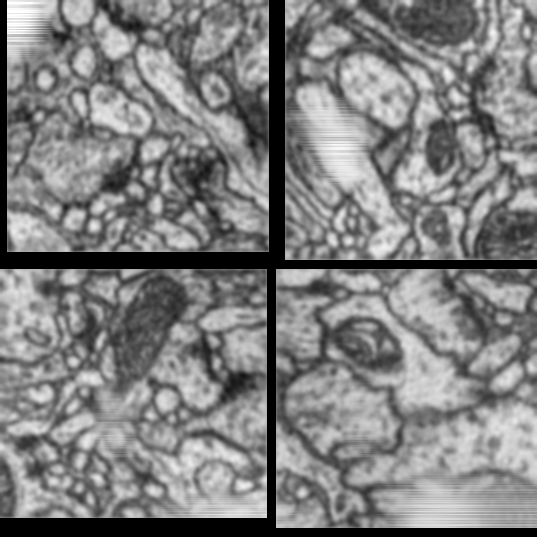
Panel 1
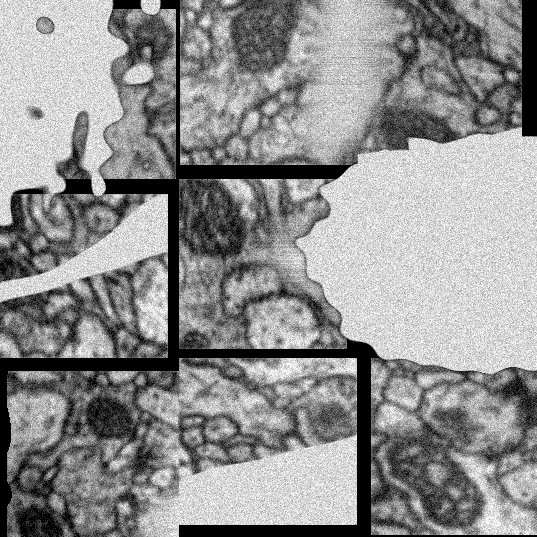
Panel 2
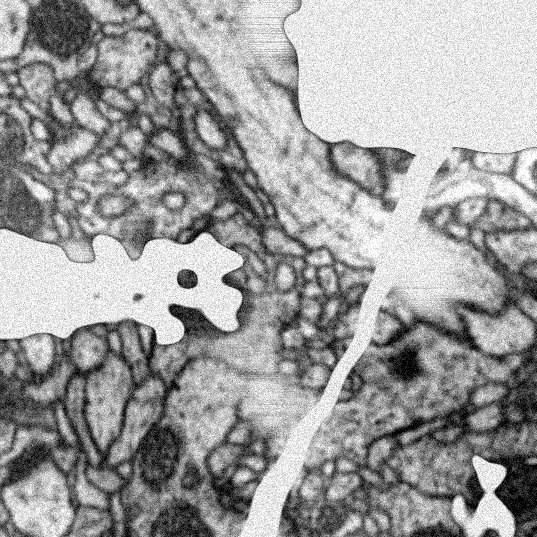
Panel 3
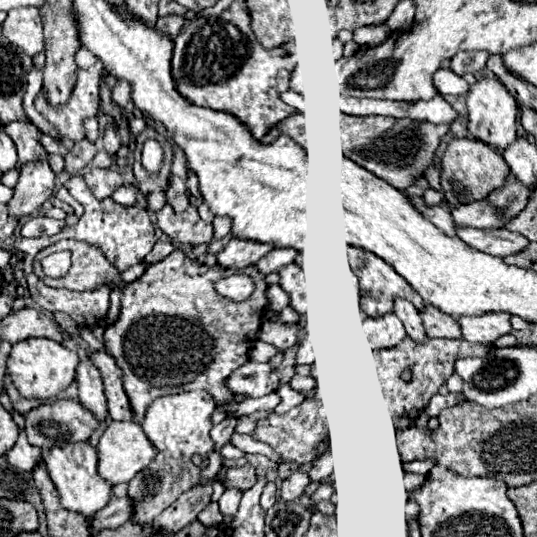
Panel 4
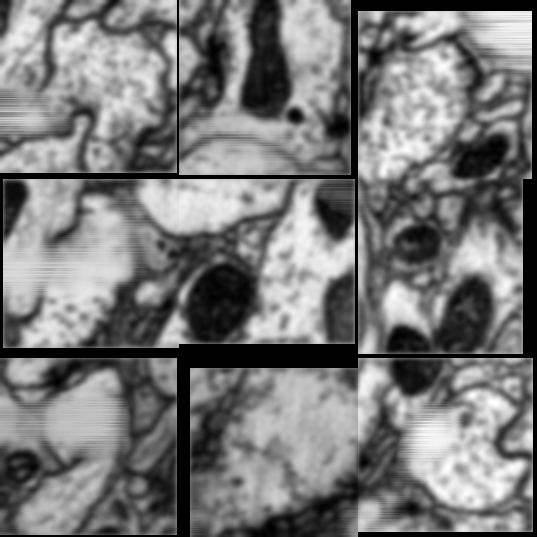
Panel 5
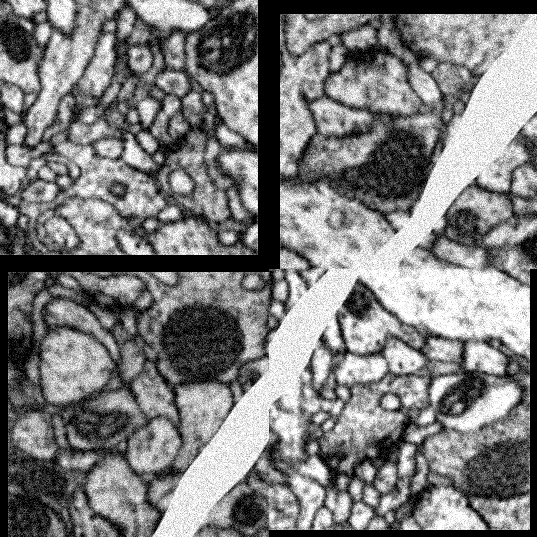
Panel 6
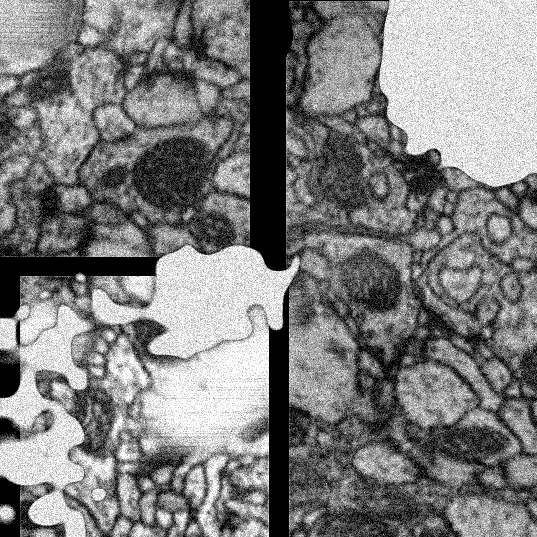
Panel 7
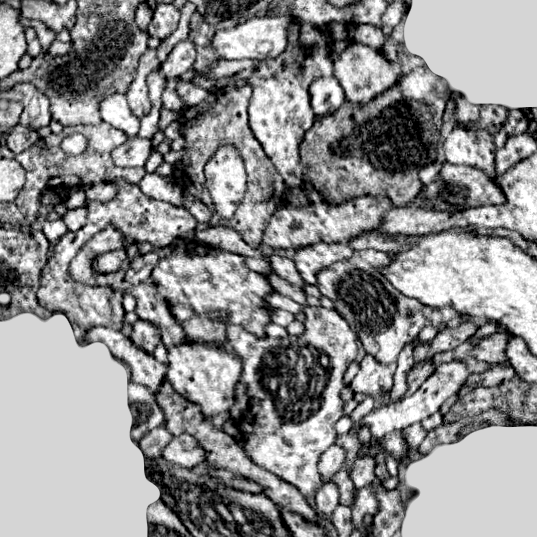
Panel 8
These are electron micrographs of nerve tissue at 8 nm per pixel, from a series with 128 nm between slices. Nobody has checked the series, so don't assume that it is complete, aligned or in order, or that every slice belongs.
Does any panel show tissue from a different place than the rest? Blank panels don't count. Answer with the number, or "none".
5

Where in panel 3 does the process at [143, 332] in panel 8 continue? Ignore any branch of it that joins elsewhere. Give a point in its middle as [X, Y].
[132, 349]

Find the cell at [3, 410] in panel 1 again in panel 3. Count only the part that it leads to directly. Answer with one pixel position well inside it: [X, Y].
[138, 239]

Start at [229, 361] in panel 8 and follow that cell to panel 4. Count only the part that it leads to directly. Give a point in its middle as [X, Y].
[178, 424]

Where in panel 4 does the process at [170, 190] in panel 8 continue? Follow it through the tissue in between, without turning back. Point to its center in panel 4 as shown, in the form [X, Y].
[102, 183]

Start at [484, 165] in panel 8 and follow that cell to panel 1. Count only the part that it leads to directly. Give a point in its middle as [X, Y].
[511, 297]

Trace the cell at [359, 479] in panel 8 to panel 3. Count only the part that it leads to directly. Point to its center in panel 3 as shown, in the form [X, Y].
[513, 476]

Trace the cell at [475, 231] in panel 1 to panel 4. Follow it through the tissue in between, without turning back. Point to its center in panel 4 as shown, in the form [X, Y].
[174, 339]

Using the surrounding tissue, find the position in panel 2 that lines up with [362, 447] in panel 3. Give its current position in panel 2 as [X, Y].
[227, 135]

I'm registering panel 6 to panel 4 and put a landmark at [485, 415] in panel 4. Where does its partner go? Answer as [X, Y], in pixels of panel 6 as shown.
[465, 436]

